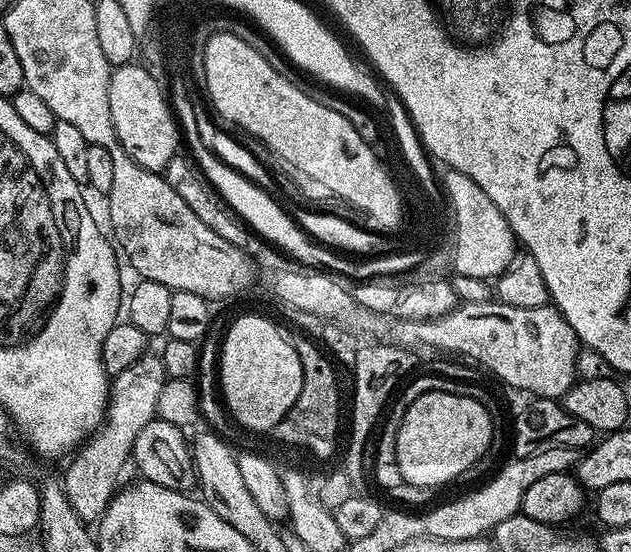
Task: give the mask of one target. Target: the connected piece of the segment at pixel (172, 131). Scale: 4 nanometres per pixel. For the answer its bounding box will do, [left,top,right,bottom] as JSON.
[109,62,179,173]

